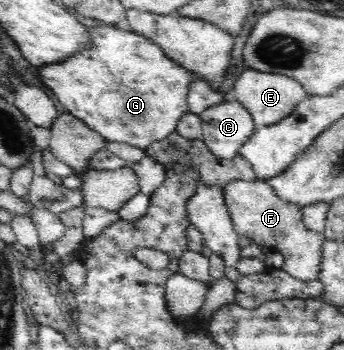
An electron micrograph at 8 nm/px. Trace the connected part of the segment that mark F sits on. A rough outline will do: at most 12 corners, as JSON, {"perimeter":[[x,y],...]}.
{"perimeter":[[269,181],[224,189],[236,232],[283,256],[281,269],[320,279],[322,232]]}

